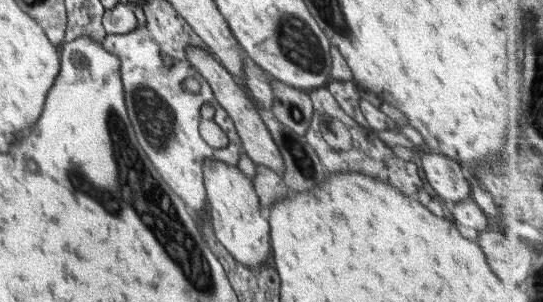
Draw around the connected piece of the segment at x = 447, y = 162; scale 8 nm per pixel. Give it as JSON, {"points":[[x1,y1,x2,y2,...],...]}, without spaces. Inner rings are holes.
{"points":[[423,151,421,167,427,181,447,203,472,198,471,186,461,172,461,163,443,154]]}

